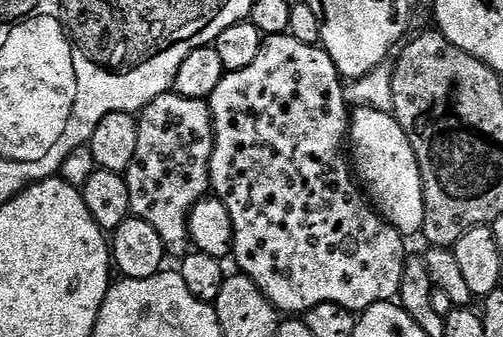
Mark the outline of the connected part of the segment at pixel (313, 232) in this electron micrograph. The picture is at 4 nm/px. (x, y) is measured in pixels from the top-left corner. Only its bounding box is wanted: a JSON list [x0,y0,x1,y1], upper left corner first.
[210,35,406,314]

